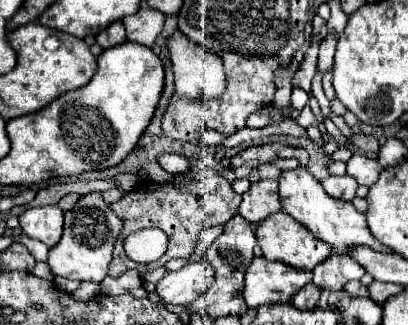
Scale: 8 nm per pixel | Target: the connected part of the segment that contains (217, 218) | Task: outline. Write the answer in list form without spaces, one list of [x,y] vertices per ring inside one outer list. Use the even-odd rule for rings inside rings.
[[[203,168],[203,172],[197,170],[187,170],[183,174],[175,174],[171,182],[167,184],[155,184],[155,182],[145,182],[139,184],[139,188],[123,194],[117,202],[111,204],[111,210],[123,220],[123,230],[115,242],[113,250],[113,260],[109,264],[109,276],[119,278],[127,270],[137,270],[139,276],[145,276],[149,270],[165,266],[173,258],[189,258],[201,232],[209,226],[223,226],[229,222],[241,204],[241,196],[231,188],[231,182],[219,176],[213,168]],[[143,228],[159,228],[167,234],[169,238],[169,248],[167,252],[151,264],[139,264],[133,260],[119,260],[119,252],[123,250],[123,240]]]

